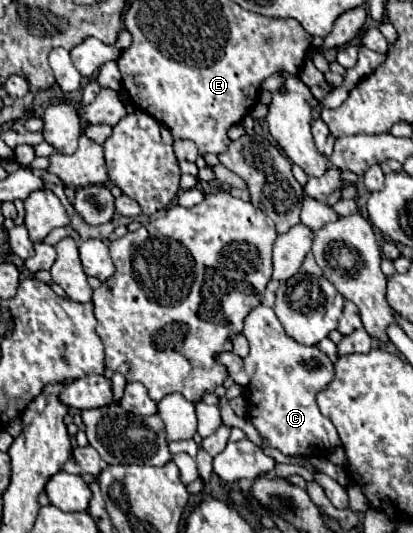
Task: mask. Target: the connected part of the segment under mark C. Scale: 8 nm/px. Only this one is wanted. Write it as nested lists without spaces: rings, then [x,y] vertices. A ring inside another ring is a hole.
[[[264,305],[244,319],[242,333],[250,343],[250,353],[244,359],[244,369],[252,377],[248,385],[248,417],[266,445],[284,455],[326,457],[332,447],[340,445],[340,437],[332,421],[320,413],[316,393],[332,381],[334,363],[316,345],[306,347],[290,339],[274,311]]]

